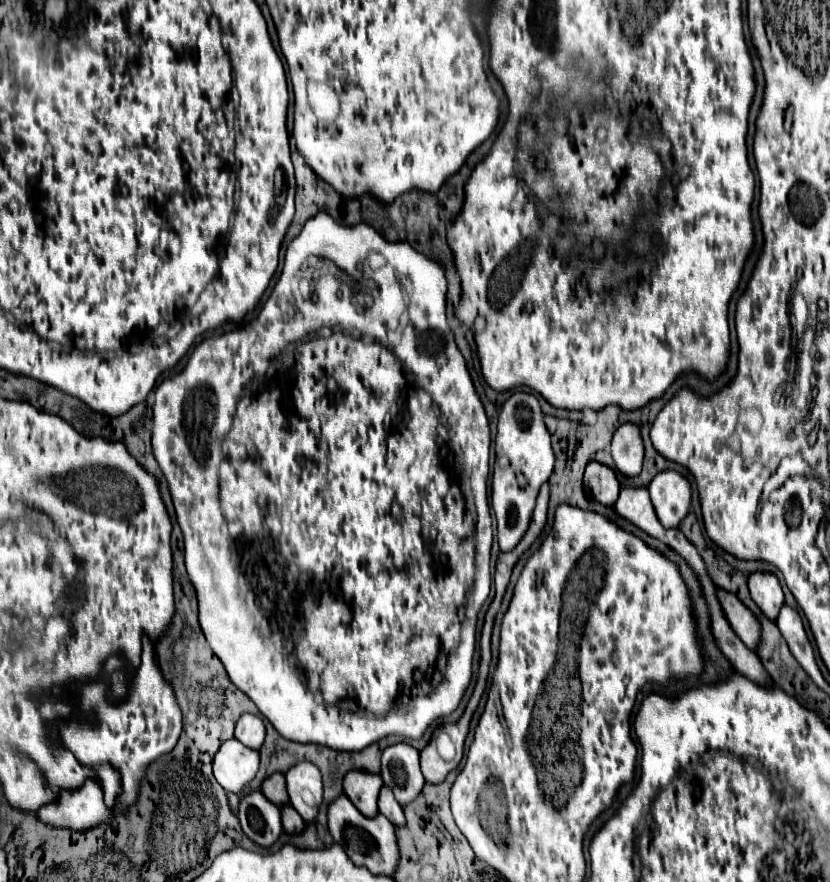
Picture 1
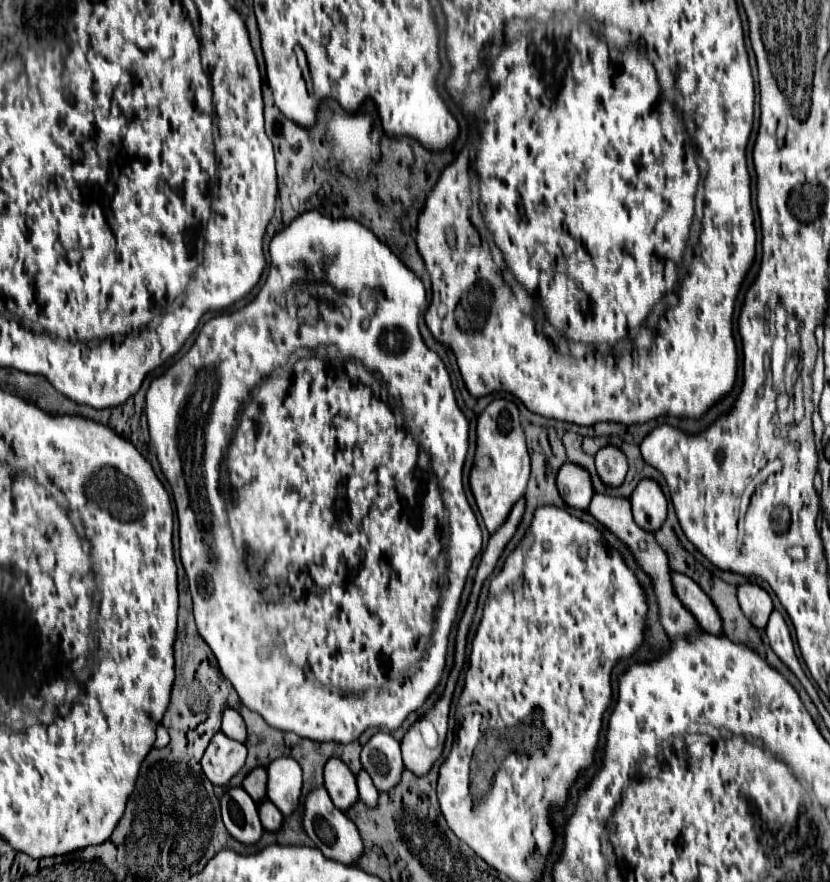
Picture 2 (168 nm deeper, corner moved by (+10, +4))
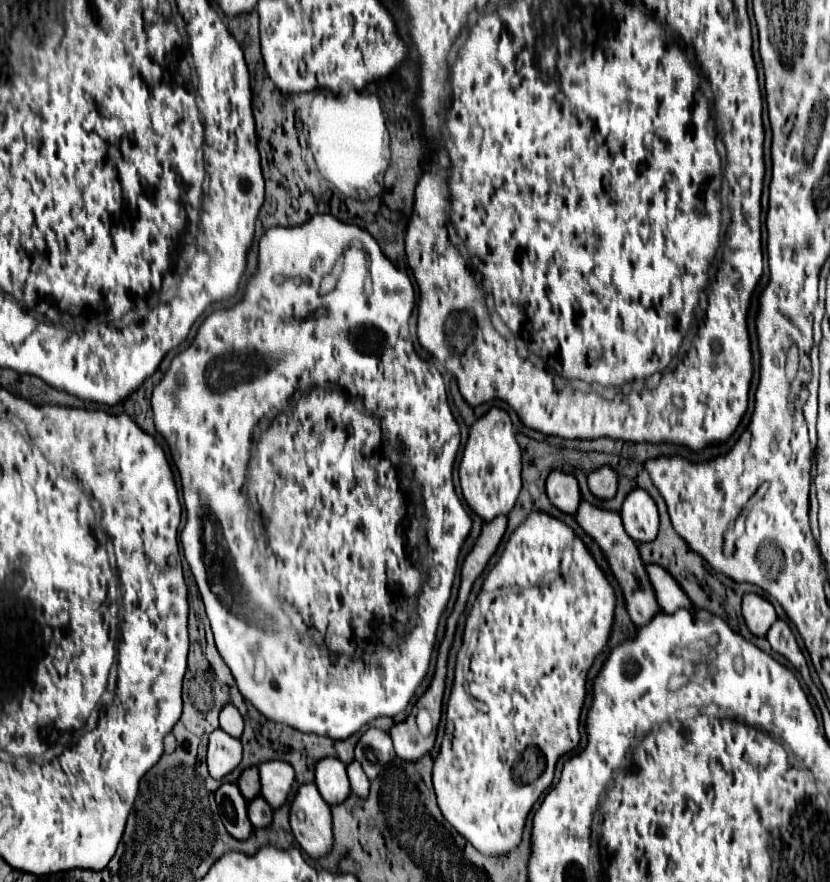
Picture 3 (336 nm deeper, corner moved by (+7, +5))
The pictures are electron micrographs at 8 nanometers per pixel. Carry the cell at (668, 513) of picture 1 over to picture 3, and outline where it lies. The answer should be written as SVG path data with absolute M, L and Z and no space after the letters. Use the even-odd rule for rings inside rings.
M635 489L627 495L623 507L621 507L621 517L625 531L639 543L653 541L657 537L659 529L659 511L655 501L645 489Z

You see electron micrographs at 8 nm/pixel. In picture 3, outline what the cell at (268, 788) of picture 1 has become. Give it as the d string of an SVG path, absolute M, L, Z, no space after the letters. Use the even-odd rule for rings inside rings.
M249 767L241 773L239 781L237 781L239 791L245 795L247 801L253 801L253 797L259 795L261 791L261 779L259 779L259 769L257 767Z

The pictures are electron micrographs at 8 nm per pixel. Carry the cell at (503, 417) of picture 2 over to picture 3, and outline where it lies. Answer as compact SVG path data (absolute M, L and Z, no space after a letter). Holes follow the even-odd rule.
M493 407L487 415L471 425L469 441L459 465L463 497L483 521L493 521L499 515L507 515L515 507L523 485L521 467L521 447L515 439L509 413Z

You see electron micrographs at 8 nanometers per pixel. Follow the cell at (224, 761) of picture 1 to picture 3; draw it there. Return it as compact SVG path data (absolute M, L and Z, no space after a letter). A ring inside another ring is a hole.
M217 729L209 737L209 753L207 753L207 765L209 775L217 781L221 781L227 773L231 773L243 757L241 741L227 735L225 731Z

